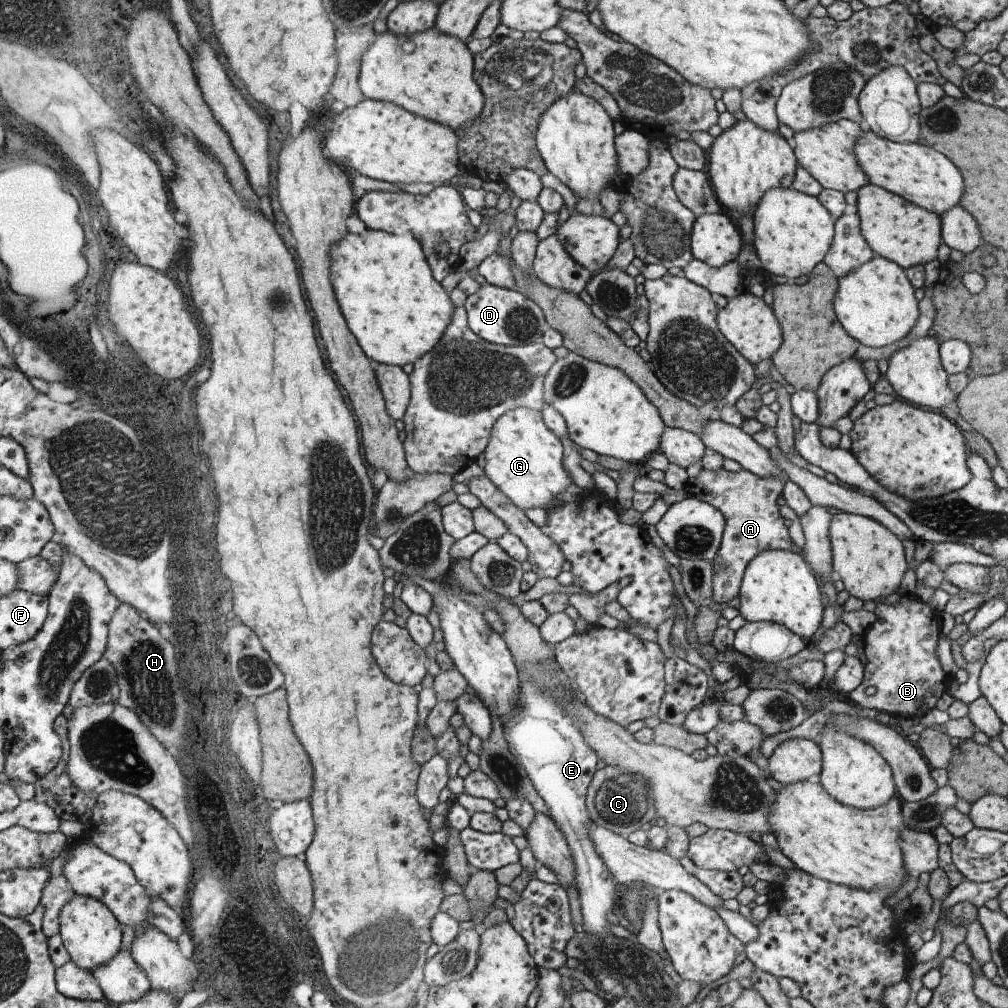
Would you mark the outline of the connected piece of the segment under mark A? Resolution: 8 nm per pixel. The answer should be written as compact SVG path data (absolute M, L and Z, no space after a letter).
M724 467L716 471L702 469L698 477L687 480L686 491L692 497L703 500L717 508L725 516L725 529L716 560L713 562L713 599L715 602L730 602L739 596L741 580L747 564L763 550L794 550L796 546L788 535L786 519L780 513L778 497L783 492L785 482L778 475L761 477L741 469L727 471Z

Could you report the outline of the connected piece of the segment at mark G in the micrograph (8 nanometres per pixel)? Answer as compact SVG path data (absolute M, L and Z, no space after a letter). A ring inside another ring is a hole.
M518 407L506 411L490 431L485 448L485 476L522 510L556 506L556 496L564 492L572 478L563 467L562 440L550 432L541 411Z

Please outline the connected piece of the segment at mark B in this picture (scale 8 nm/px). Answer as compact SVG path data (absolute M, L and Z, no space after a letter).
M903 595L895 604L877 602L874 614L877 619L864 636L867 665L863 682L849 692L849 701L862 708L921 718L936 706L948 685L936 657L941 631L940 613L915 595Z

